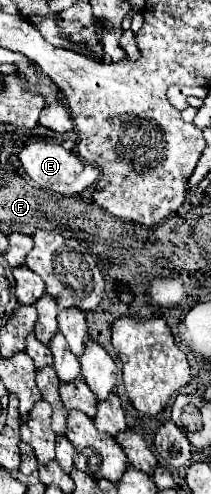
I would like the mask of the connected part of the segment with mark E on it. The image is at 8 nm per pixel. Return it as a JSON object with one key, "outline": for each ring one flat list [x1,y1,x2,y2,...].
{"outline":[[29,143,21,149,19,153,19,161,25,169,25,173,43,189,49,189,53,193,71,197,71,195,79,195,83,193,89,185,93,185,99,177,99,169,85,163,81,157,77,157,71,151,65,151,61,145,57,143]]}

